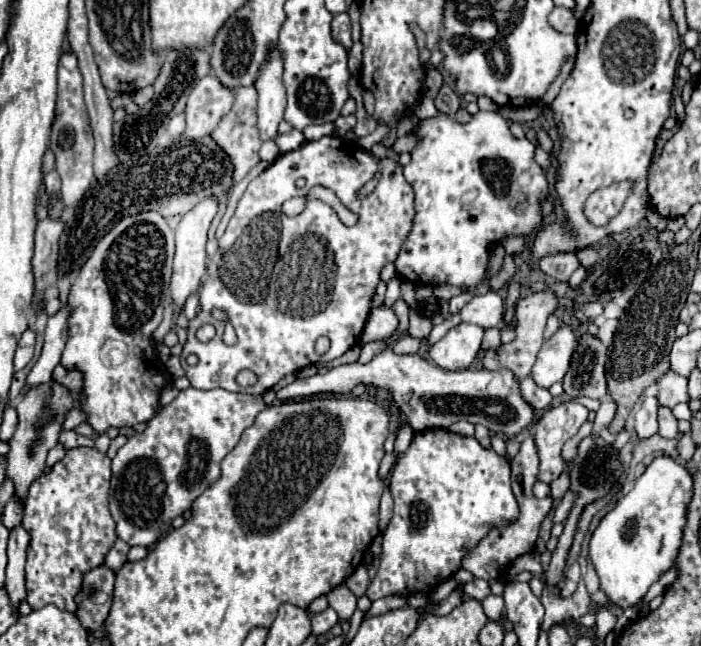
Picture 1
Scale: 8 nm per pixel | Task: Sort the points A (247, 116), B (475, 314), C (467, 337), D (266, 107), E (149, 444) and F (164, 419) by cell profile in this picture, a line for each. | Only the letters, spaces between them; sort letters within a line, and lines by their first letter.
A
B
C
D
E F

